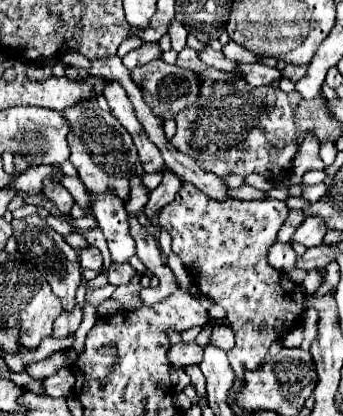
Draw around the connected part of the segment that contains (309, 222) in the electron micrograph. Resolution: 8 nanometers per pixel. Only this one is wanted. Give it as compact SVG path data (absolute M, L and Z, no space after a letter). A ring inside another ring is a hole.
M310 215L304 219L304 223L296 229L292 241L294 243L302 243L304 247L314 247L322 243L322 237L326 235L326 225L324 219L318 219L316 215Z

